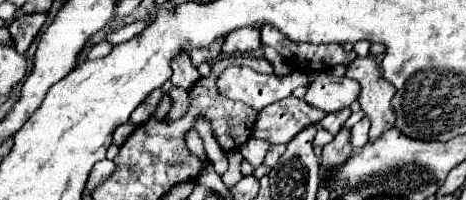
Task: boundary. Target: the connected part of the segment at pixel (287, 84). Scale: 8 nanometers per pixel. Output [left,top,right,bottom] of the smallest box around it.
[218,65,308,111]

